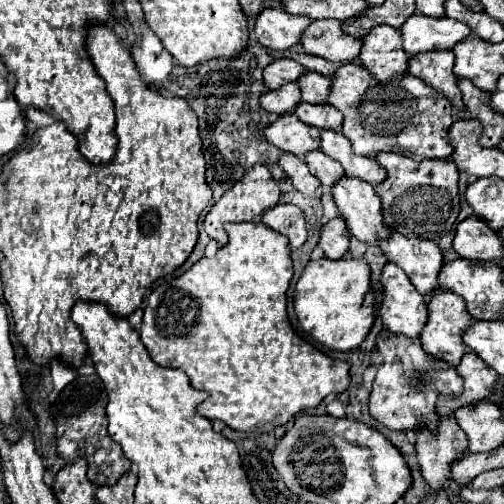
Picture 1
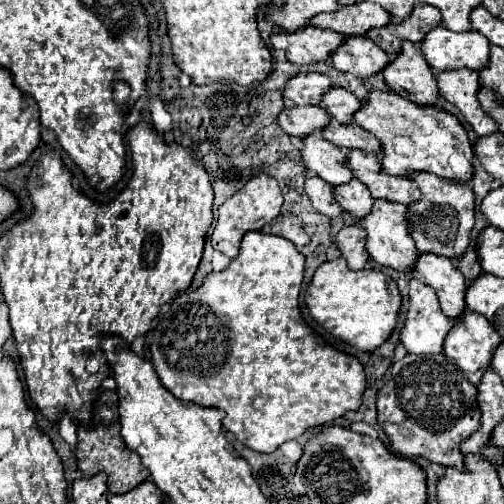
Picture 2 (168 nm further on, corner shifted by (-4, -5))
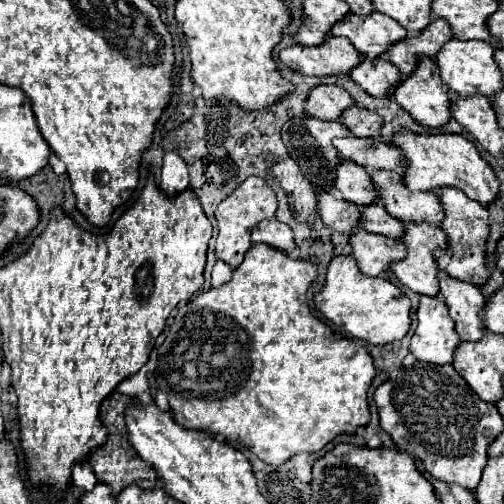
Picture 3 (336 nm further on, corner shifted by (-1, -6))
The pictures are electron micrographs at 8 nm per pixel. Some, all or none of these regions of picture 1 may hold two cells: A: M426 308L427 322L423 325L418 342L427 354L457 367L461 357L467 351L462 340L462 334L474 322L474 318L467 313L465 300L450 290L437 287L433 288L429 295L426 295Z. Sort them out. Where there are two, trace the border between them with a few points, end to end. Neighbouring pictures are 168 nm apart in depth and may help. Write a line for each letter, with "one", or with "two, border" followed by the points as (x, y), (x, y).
A: one

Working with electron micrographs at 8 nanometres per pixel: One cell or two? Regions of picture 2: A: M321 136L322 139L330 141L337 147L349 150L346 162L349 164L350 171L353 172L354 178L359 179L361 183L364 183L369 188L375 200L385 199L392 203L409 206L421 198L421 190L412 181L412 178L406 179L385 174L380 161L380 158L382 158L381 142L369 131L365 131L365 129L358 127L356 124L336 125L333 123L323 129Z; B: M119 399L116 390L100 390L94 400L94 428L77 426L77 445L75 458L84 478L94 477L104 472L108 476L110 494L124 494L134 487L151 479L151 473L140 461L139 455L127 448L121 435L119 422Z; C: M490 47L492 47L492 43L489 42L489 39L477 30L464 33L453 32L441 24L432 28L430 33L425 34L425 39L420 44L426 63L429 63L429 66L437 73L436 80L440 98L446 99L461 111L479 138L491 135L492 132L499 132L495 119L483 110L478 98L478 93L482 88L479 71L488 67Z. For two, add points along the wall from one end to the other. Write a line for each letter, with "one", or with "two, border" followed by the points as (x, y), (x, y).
A: two, border (349, 150), (356, 148), (368, 151), (379, 158)
B: one
C: two, border (478, 72), (464, 67), (456, 70), (443, 70), (437, 73)

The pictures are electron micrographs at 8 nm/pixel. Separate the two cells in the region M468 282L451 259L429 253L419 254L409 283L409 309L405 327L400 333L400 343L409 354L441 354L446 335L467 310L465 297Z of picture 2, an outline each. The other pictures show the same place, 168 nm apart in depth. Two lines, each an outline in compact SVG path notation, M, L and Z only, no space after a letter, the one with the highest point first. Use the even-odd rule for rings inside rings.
M429 253L419 254L413 277L435 290L441 310L453 322L457 322L466 307L468 280L451 259Z
M416 277L411 278L409 285L409 309L404 322L405 327L402 328L400 333L400 343L405 346L409 354L441 354L445 337L454 327L454 322L441 310L439 298L433 288L425 285Z

